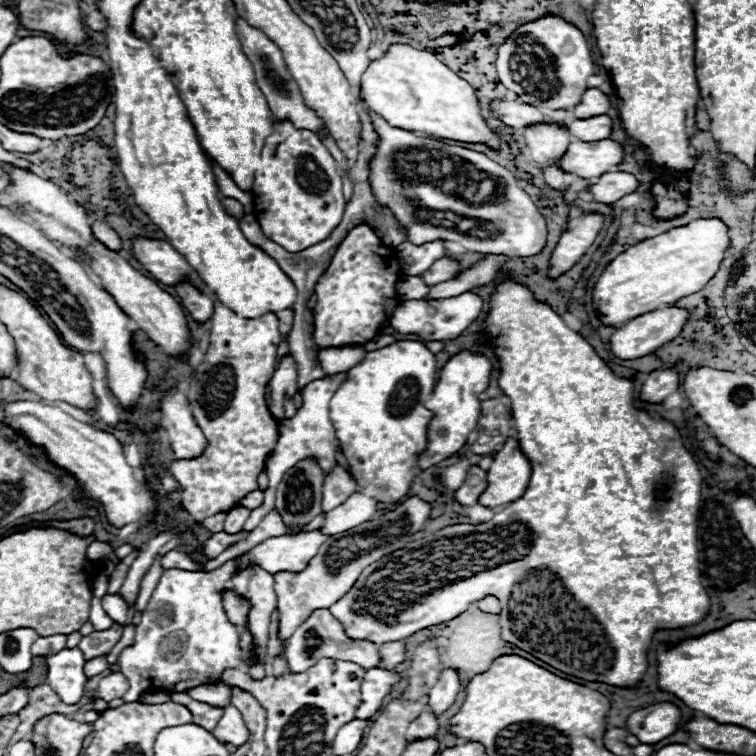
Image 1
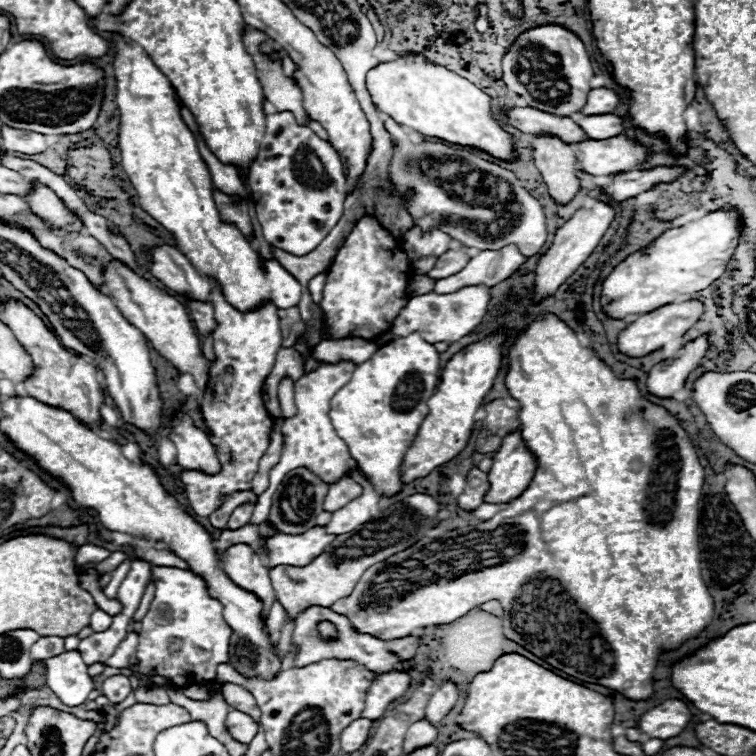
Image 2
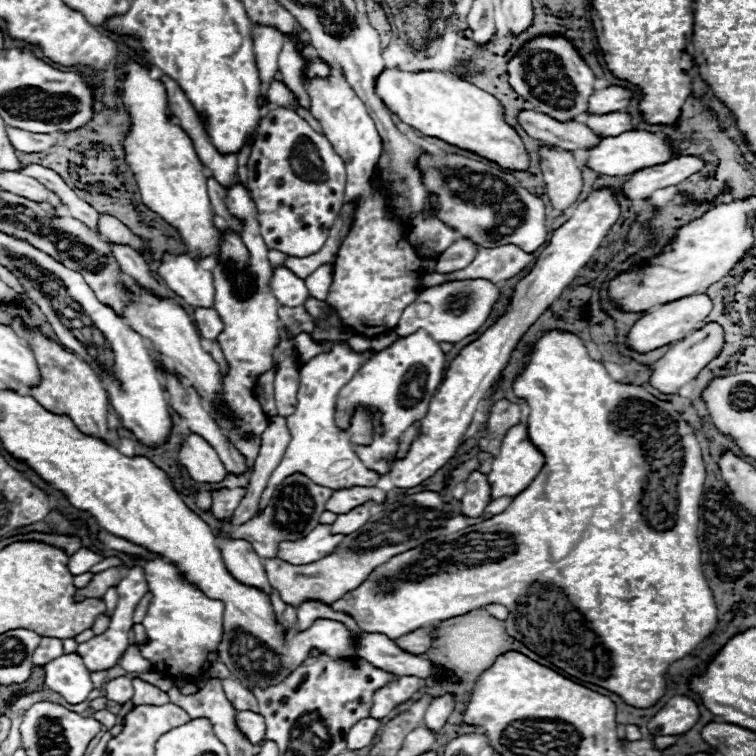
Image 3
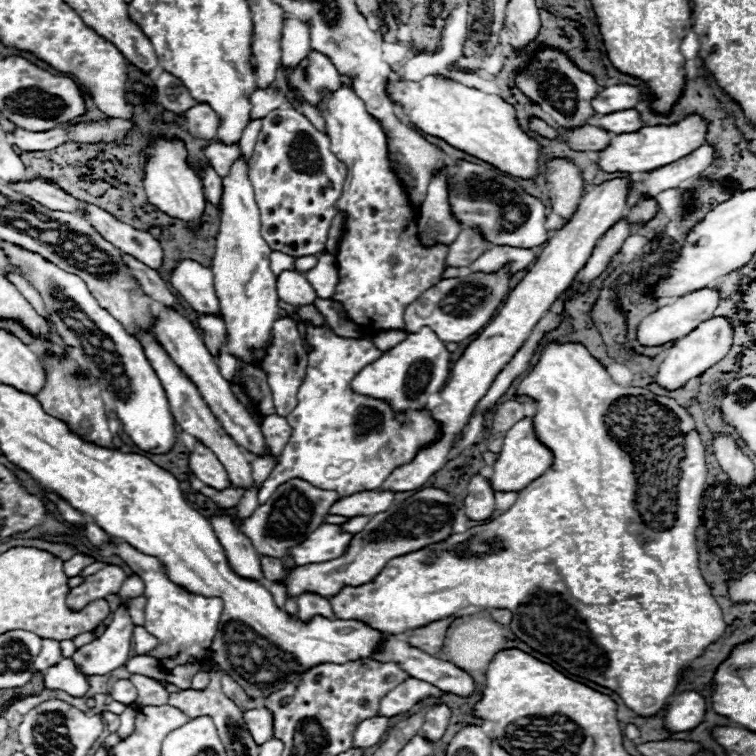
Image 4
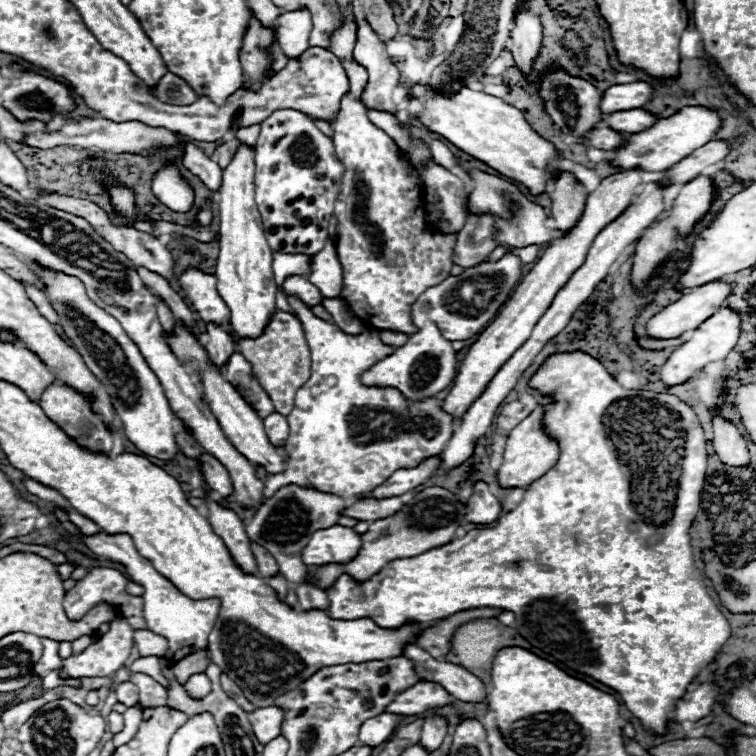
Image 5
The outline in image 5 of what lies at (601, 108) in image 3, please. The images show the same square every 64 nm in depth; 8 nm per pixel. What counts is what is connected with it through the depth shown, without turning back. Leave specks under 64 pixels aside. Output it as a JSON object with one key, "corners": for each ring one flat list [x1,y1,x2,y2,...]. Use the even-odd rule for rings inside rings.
{"corners":[[630,82,630,84,616,84,610,86,602,94,600,108,606,114,618,112,618,110,632,110,632,108,642,108,654,98,656,86,650,82]]}

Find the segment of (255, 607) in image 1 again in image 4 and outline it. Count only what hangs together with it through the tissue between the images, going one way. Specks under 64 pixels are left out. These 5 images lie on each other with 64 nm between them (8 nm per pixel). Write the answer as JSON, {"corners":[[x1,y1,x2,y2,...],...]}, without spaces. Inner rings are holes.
{"corners":[[214,514,210,518,210,524,224,546,224,552,228,556,230,566,234,566,234,572,242,578,252,578,260,582,264,574,260,568,258,552,254,550,252,542,246,536,242,536,240,526,234,522,234,518,230,514]]}

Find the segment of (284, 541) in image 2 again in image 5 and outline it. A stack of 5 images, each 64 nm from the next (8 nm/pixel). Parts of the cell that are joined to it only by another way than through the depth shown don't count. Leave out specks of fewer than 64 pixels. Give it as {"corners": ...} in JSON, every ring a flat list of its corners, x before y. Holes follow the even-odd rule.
{"corners":[[332,526,318,530,310,538,310,544,302,552,302,560,308,566,322,564,348,564,360,552,362,536,346,526]]}

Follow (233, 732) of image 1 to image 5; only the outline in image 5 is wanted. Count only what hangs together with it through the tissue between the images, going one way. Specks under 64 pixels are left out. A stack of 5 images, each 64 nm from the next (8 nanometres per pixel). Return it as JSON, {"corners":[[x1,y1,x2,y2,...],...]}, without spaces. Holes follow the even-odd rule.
{"corners":[[270,706,270,708,256,708,254,712,248,712,248,720,252,724,254,736,266,744,274,740,282,732,282,722,284,722,284,710]]}

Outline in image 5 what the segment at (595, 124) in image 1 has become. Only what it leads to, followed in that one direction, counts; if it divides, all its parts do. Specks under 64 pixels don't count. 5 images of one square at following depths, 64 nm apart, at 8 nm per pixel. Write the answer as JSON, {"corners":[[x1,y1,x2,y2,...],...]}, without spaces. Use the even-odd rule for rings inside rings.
{"corners":[[634,108,634,110,620,110,614,112,606,118,606,124,610,128,614,128,616,132,624,132,624,134,634,134,634,132,642,132,646,128,650,128,656,122,656,114,642,110,642,108]]}

